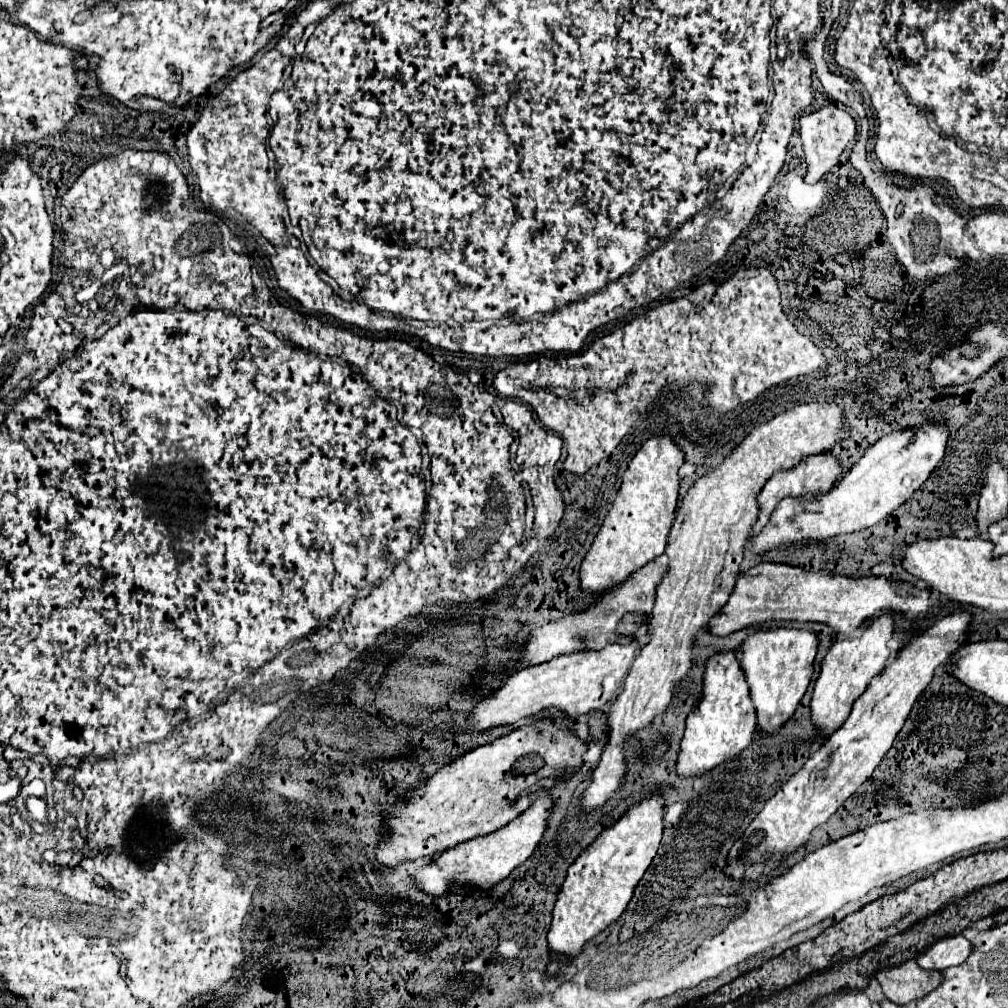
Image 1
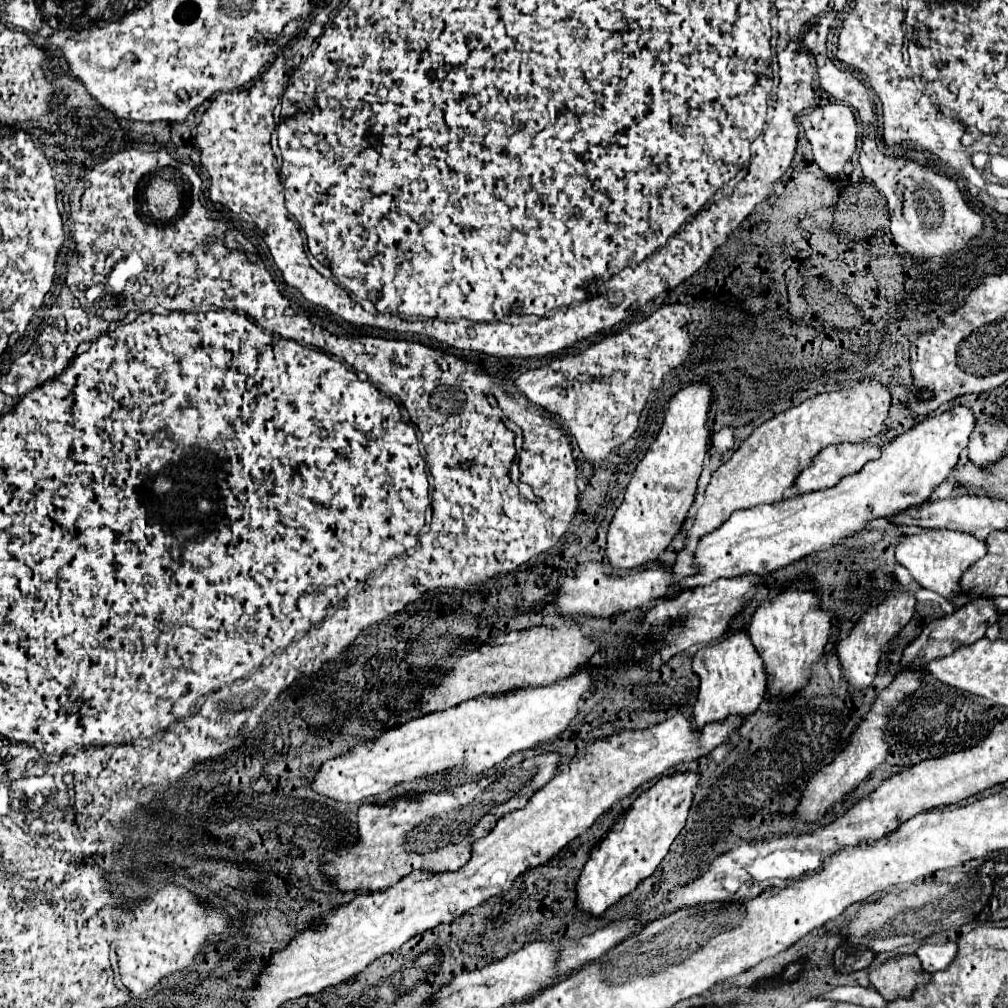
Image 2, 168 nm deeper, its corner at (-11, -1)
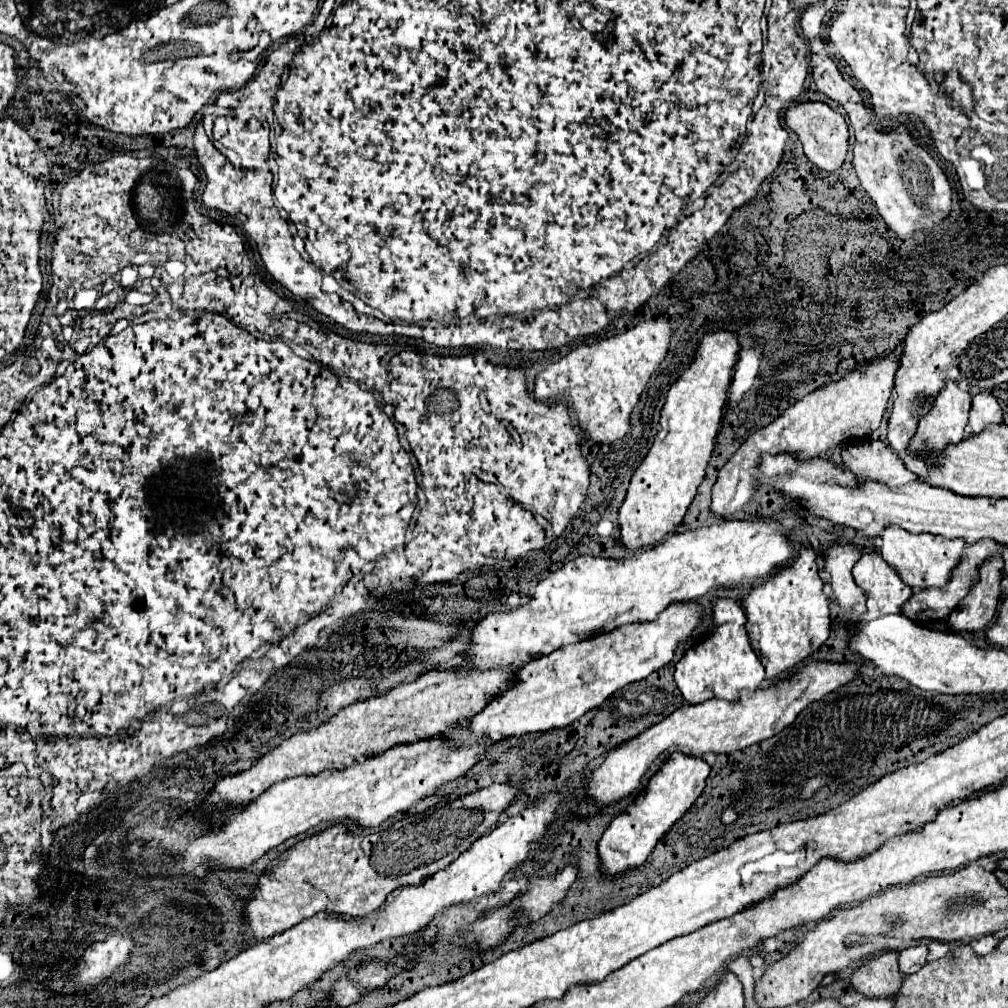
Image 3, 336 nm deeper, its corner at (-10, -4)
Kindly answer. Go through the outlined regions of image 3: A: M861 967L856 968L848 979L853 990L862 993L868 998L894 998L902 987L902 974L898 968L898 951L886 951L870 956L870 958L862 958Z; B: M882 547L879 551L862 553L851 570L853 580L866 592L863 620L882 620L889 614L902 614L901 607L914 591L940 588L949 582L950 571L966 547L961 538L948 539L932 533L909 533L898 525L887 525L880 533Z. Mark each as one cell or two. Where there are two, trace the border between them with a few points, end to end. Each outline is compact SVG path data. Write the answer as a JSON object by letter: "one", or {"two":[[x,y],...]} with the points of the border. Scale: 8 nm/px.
{"A":"one","B":{"two":[[880,551],[880,554],[895,569],[896,573],[914,590]]}}

